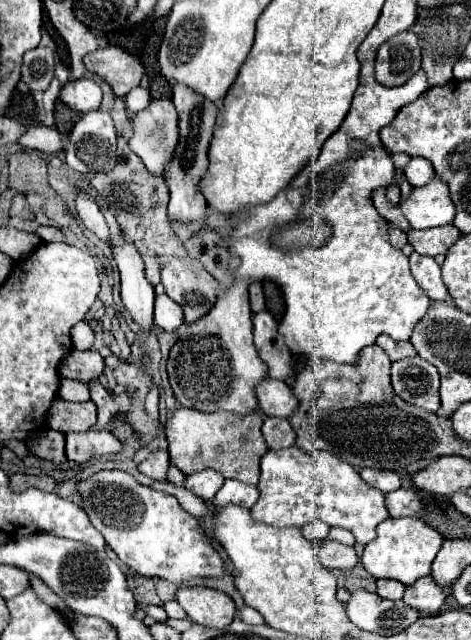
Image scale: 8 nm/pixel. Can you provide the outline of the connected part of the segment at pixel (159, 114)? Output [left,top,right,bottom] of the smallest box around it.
[129,99,179,175]

